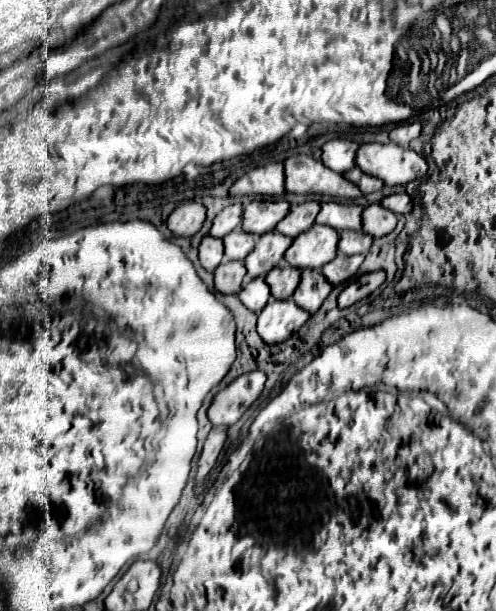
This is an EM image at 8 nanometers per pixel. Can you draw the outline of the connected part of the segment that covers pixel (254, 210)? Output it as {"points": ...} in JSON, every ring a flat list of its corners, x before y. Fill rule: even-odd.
{"points":[[253,200,243,210,243,230,251,234,265,234,275,230,277,222,289,212,289,202,285,200]]}

